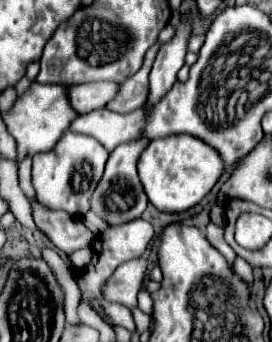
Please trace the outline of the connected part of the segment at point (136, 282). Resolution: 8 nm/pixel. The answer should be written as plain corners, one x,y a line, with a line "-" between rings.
143,258
121,264
101,288
103,300
117,302
127,308
137,306
137,292
143,286
145,272
147,272
147,262

